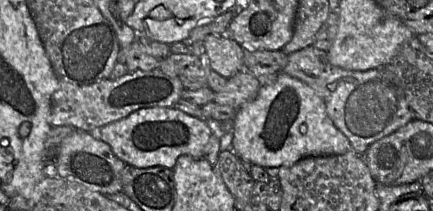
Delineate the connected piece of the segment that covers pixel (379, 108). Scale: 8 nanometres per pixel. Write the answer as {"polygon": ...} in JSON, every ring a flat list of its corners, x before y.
{"polygon":[[313,46,303,48,288,55,288,62,282,73,294,77,311,87,324,101,328,117,334,126,349,140,351,150,361,156,380,139,391,135,411,121,416,120,409,108,402,88,394,77,381,68,367,71,351,71,330,64,327,53]]}

